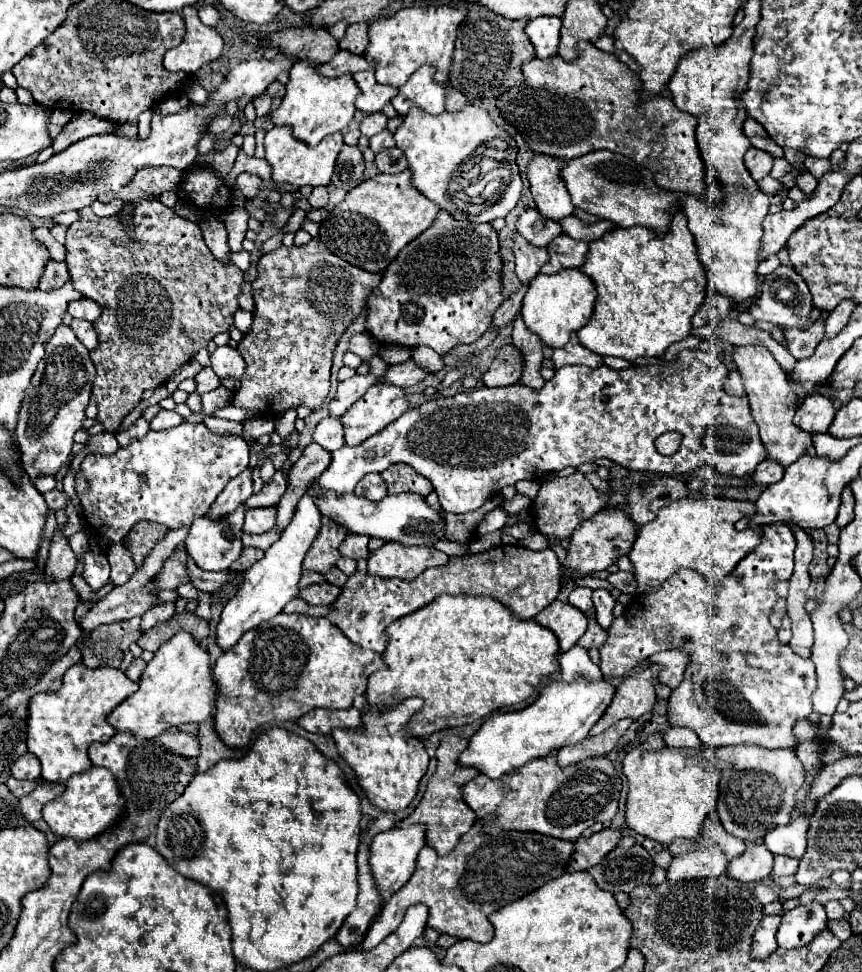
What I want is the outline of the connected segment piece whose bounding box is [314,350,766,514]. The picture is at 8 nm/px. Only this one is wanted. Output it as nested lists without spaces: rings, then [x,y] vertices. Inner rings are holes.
[[[684,350],[676,362],[658,366],[632,366],[626,370],[612,370],[604,364],[596,370],[588,366],[564,366],[556,370],[554,378],[548,380],[542,390],[524,384],[504,388],[484,386],[450,398],[434,398],[406,410],[396,422],[392,422],[392,426],[368,438],[368,442],[354,448],[342,446],[332,452],[330,466],[314,480],[314,486],[336,494],[354,492],[356,484],[368,472],[384,472],[388,466],[404,462],[432,482],[444,512],[466,514],[480,508],[488,498],[496,496],[496,492],[502,492],[502,488],[514,486],[520,480],[540,480],[568,466],[580,466],[600,458],[608,458],[628,470],[648,470],[658,474],[682,476],[692,474],[702,466],[712,466],[720,474],[750,476],[756,466],[766,460],[766,446],[758,436],[758,426],[750,414],[748,400],[724,392],[722,380],[728,372],[730,370],[716,354]],[[672,430],[682,434],[682,448],[672,456],[662,456],[654,448],[654,440]]]

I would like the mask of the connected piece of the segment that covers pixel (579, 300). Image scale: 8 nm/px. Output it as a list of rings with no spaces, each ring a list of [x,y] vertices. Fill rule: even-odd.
[[[568,268],[564,272],[546,276],[538,274],[522,300],[522,318],[526,326],[540,336],[540,340],[552,348],[562,348],[568,344],[570,334],[580,330],[580,326],[586,326],[592,316],[592,306],[596,300],[596,286],[590,276],[580,272],[578,268]]]

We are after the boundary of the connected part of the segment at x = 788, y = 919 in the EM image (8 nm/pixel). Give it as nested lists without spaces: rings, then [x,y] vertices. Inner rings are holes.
[[[818,902],[800,904],[794,910],[786,912],[782,916],[782,924],[776,932],[778,946],[782,948],[794,948],[794,946],[806,946],[812,942],[812,938],[826,928],[826,910]]]

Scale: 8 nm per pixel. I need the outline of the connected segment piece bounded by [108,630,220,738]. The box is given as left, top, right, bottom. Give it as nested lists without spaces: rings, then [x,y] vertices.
[[[180,630],[172,636],[148,662],[142,678],[140,688],[136,694],[126,698],[110,716],[108,722],[118,732],[134,732],[138,738],[154,738],[162,734],[166,728],[184,724],[184,722],[204,722],[212,716],[220,690],[212,676],[210,654],[202,648],[192,634]]]

